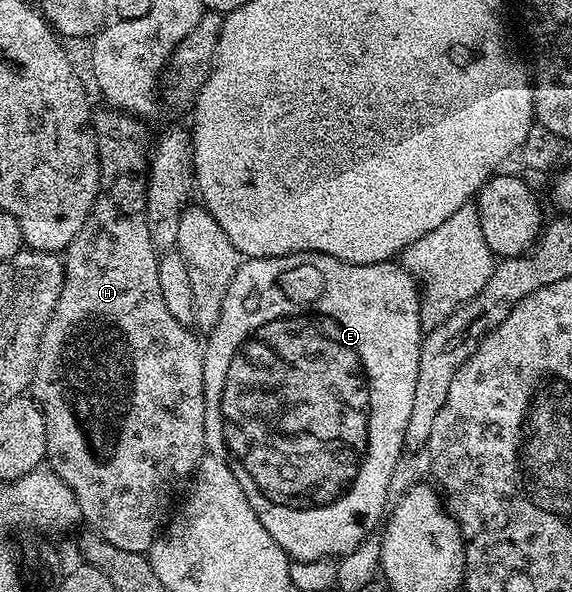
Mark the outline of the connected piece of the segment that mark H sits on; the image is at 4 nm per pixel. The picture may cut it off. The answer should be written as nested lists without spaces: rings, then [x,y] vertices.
[[[106,110],[107,112],[96,111],[91,117],[91,126],[95,130],[95,145],[97,146],[97,154],[99,155],[99,193],[95,196],[95,205],[89,210],[89,214],[85,218],[85,222],[81,226],[81,230],[73,238],[73,242],[65,250],[65,259],[63,260],[63,289],[55,303],[53,314],[49,318],[49,322],[45,326],[45,334],[41,334],[41,346],[37,354],[37,366],[33,370],[33,378],[29,389],[30,395],[33,397],[45,418],[45,430],[47,431],[47,458],[46,463],[51,471],[55,472],[61,482],[65,482],[65,486],[69,486],[69,490],[73,490],[73,494],[79,503],[79,515],[85,521],[86,527],[90,531],[95,532],[101,538],[105,538],[105,542],[113,542],[113,546],[118,546],[120,550],[133,550],[134,552],[147,553],[151,549],[151,543],[161,535],[161,529],[164,527],[165,521],[168,519],[169,511],[167,507],[171,504],[171,484],[175,484],[178,480],[186,481],[188,477],[195,471],[195,467],[201,462],[201,458],[207,452],[207,443],[205,442],[205,378],[203,377],[203,350],[204,345],[201,340],[194,336],[196,333],[190,327],[181,322],[177,322],[177,318],[173,318],[173,314],[169,314],[165,302],[161,298],[161,286],[157,279],[157,266],[159,265],[159,256],[157,249],[153,246],[153,242],[149,238],[149,222],[145,218],[145,206],[147,205],[147,169],[149,167],[149,149],[152,147],[152,137],[147,137],[147,128],[142,119],[132,116],[129,112],[121,112],[118,110]]]

